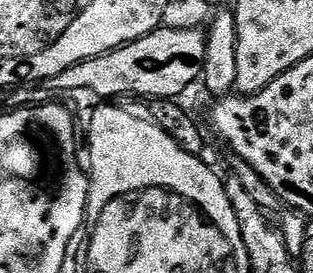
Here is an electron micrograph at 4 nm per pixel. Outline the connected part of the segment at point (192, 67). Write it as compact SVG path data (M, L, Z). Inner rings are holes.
M170 27L158 28L143 33L142 37L127 46L118 46L106 54L95 54L83 62L60 72L52 79L58 90L91 90L102 100L118 100L121 94L134 94L135 99L179 97L181 90L197 83L202 76L204 56L207 52L207 33L203 29L190 28L173 30Z

